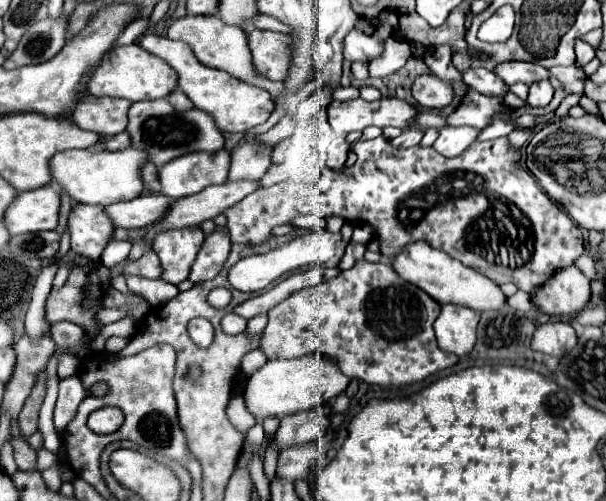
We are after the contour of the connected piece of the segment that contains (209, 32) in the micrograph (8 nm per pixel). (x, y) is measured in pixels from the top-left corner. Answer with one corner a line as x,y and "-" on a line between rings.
185,16
185,18
179,18
169,26
167,38
181,40
181,42
189,44
201,64
225,70
231,76
235,76
235,78
239,78
239,80
243,80
247,84
261,86
261,88
269,90
271,96
277,96
277,94
281,94
285,90
283,82
271,82
271,80
267,80
267,78
263,78
261,74
255,72
251,52
249,52
249,46
247,46
247,34
239,26
225,24
217,16

